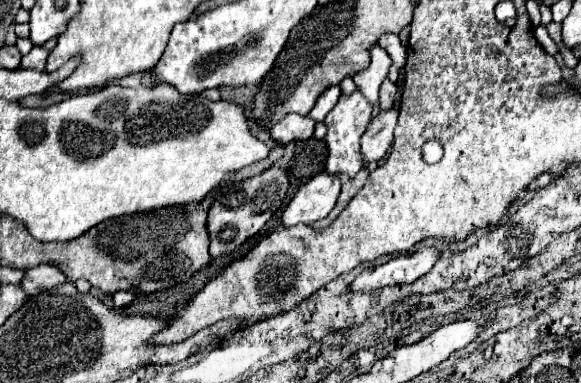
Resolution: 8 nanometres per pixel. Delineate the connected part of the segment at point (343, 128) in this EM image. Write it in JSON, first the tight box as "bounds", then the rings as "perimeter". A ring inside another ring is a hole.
{"bounds":[324,90,372,178],"perimeter":[[[358,90],[348,94],[348,96],[346,94],[340,96],[334,110],[324,118],[324,124],[328,128],[328,132],[324,136],[324,142],[326,142],[326,148],[328,148],[328,156],[326,156],[326,162],[324,162],[326,174],[354,178],[358,174],[358,170],[368,166],[368,162],[362,158],[362,152],[360,152],[360,138],[362,138],[362,134],[364,134],[364,130],[370,122],[370,114],[372,114],[372,108]]]}

